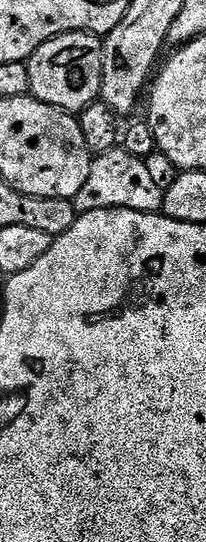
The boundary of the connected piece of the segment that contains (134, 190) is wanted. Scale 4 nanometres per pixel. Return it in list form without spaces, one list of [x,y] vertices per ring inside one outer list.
[[[113,149],[93,158],[90,177],[86,177],[86,185],[78,189],[74,202],[81,215],[94,209],[134,209],[156,213],[163,208],[164,192],[165,188],[154,185],[154,177],[150,177],[145,160],[134,157],[129,151]]]

